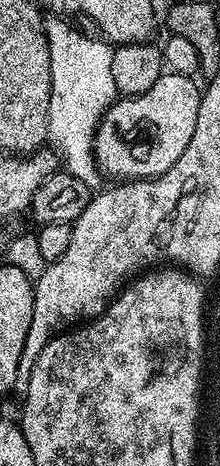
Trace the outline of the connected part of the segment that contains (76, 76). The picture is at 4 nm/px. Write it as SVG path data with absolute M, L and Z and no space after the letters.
M56 16L46 26L52 73L48 142L51 149L58 155L63 169L71 177L82 180L83 184L91 188L96 188L102 181L94 149L96 129L101 116L118 98L112 71L113 47L99 37L87 38L86 35L79 34L68 22L71 21Z

